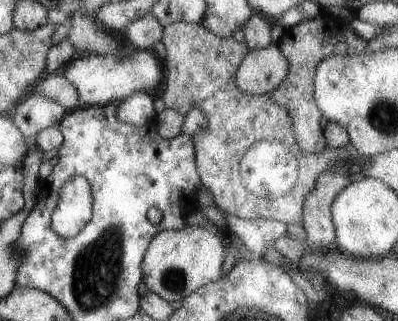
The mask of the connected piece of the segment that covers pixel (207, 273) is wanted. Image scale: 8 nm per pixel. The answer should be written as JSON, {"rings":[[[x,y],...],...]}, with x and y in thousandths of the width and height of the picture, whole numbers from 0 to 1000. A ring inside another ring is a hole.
{"rings":[[[465,707],[455,717],[420,713],[399,723],[372,763],[369,782],[357,807],[357,847],[364,888],[374,910],[402,919],[415,938],[440,947],[462,925],[492,910],[495,900],[538,879],[555,863],[555,826],[568,801],[560,745],[545,726],[530,726],[508,707]]]}

